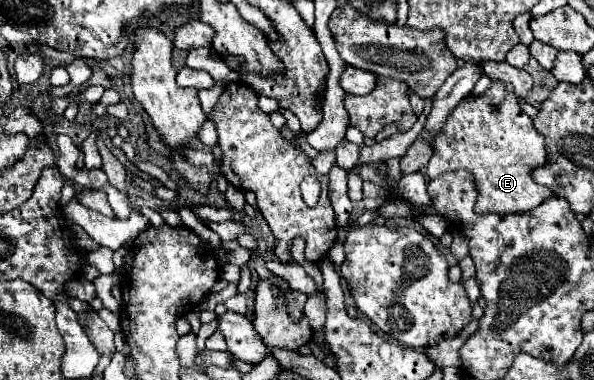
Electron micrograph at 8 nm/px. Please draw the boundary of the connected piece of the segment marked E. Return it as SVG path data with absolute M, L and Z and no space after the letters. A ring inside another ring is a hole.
M494 81L492 87L480 95L480 97L466 97L448 117L442 133L434 139L434 155L426 165L426 175L430 179L440 177L448 171L468 171L474 177L476 189L478 189L478 201L476 201L476 213L528 213L536 207L540 207L544 201L552 199L554 193L542 185L538 185L532 179L532 173L538 167L544 167L548 163L546 155L546 143L544 135L536 131L532 119L522 111L520 101L514 93L508 93L504 89L504 83ZM498 105L498 111L492 111L492 107Z

